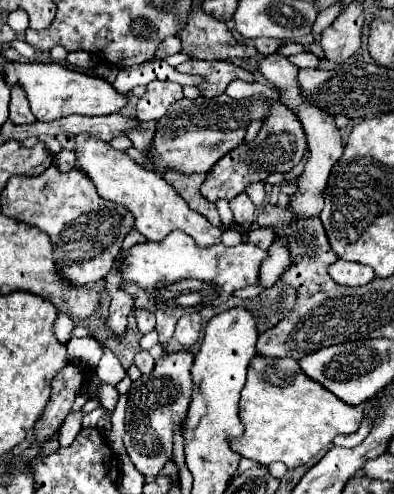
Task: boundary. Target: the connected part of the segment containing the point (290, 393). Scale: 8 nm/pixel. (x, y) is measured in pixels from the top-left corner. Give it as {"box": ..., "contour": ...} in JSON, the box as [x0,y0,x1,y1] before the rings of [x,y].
{"box":[232,354,362,470],"contour":[[[256,354],[248,366],[248,380],[240,398],[240,420],[244,438],[232,442],[232,450],[260,464],[284,462],[290,470],[306,464],[338,434],[358,430],[362,406],[348,406],[324,386],[310,380],[294,358],[268,358]]]}

